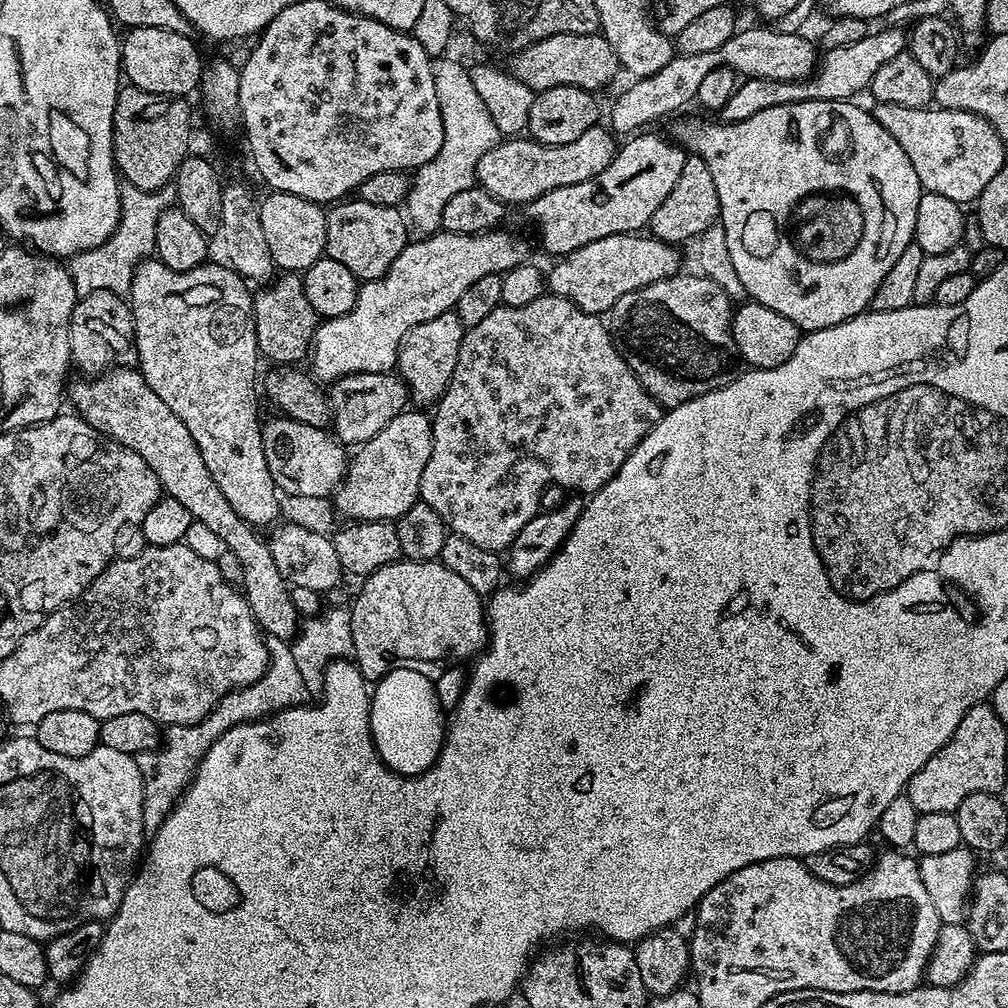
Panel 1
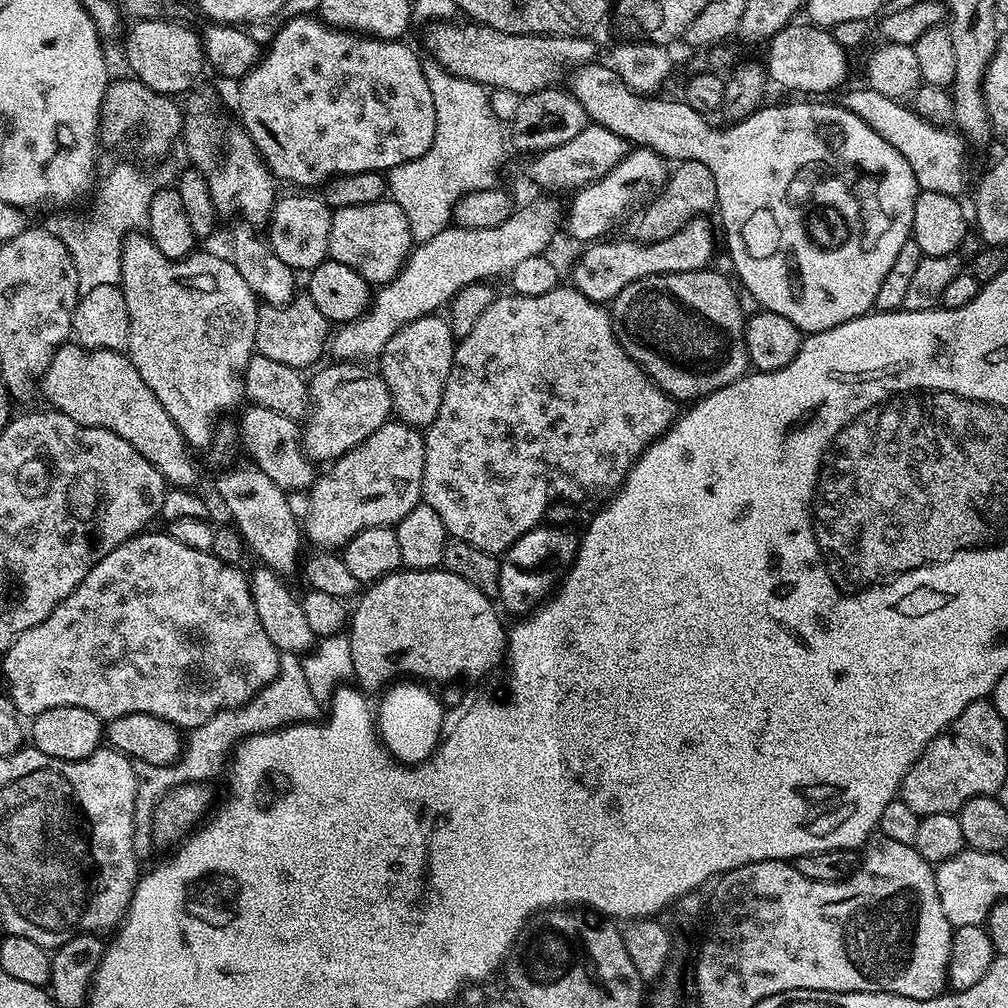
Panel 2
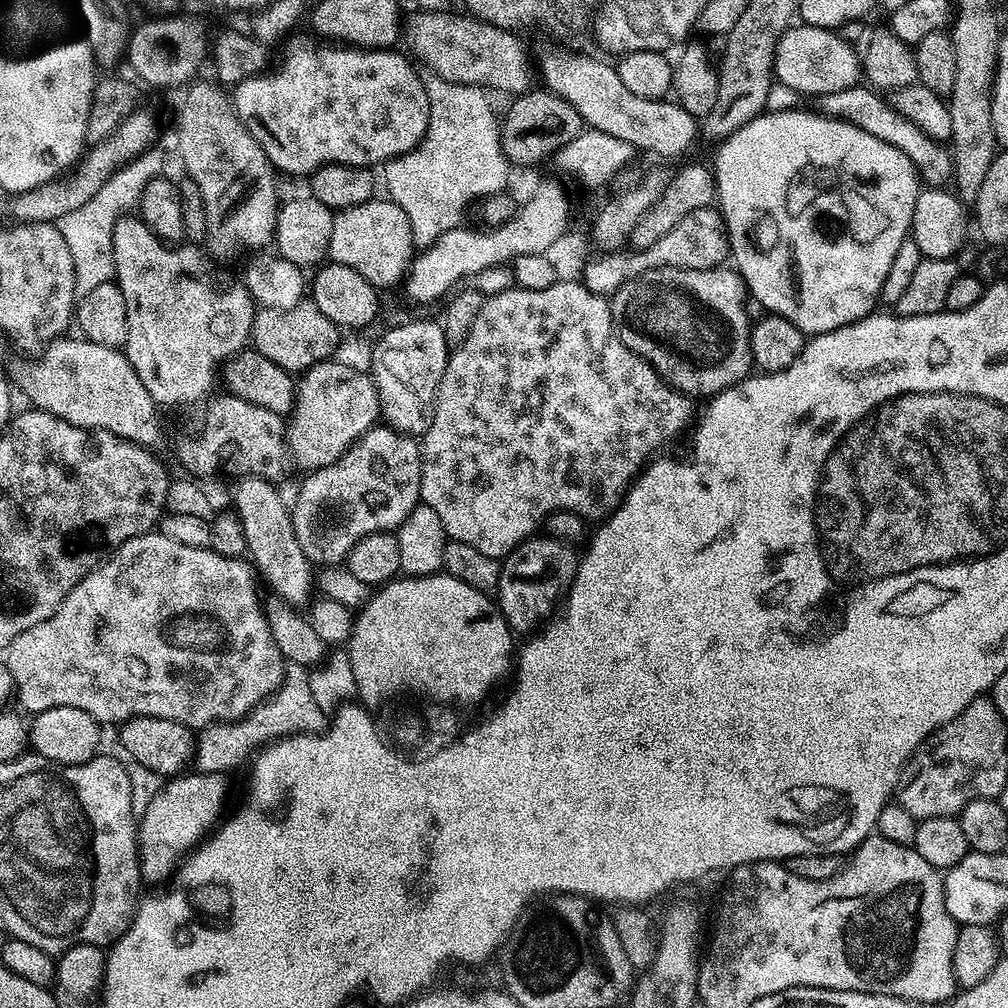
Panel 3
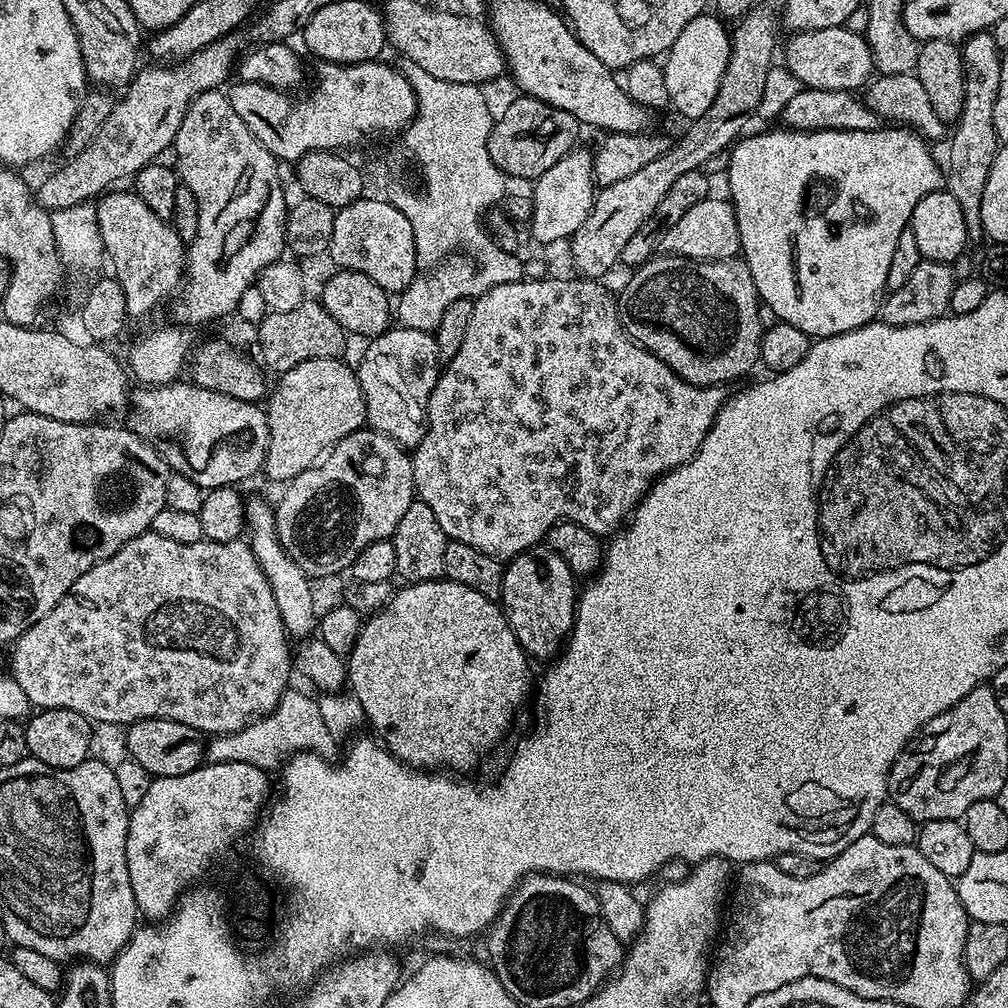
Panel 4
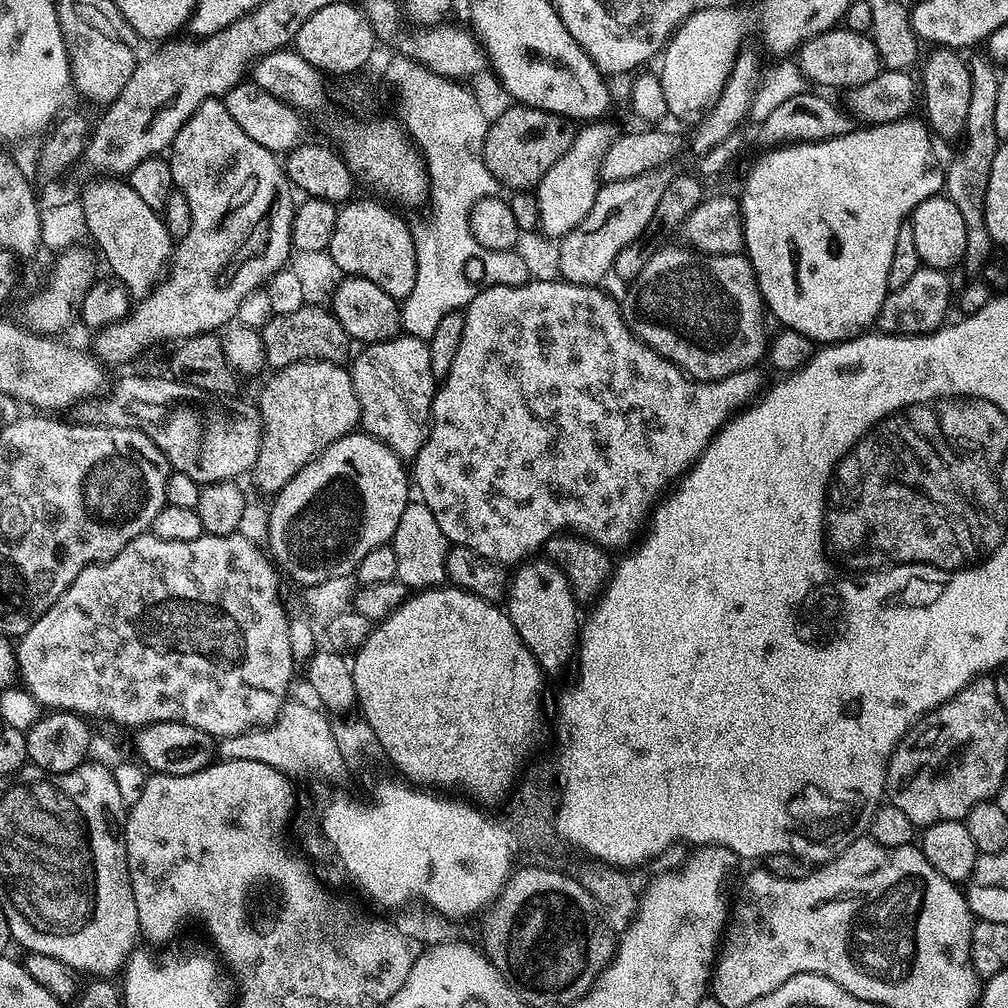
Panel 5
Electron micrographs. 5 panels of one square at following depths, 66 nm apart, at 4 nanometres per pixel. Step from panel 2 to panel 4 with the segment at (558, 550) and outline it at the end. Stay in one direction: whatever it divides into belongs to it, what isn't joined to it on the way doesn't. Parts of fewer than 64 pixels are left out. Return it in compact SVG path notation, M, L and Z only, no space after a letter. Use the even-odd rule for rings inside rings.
M546 546L527 548L504 564L499 603L504 617L529 657L551 661L565 647L576 620L578 577L554 550Z

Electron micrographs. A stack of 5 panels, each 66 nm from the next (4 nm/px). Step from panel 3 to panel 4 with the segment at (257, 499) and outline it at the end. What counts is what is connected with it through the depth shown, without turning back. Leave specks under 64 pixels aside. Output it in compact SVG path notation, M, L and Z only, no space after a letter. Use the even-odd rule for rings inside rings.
M249 499L246 504L246 532L250 537L252 553L254 558L262 566L270 582L270 590L274 590L274 602L278 602L280 617L284 623L284 631L291 634L300 624L311 633L318 624L318 611L316 604L312 601L313 581L296 565L294 558L286 554L282 542L276 533L276 514L271 503L267 504L264 500Z

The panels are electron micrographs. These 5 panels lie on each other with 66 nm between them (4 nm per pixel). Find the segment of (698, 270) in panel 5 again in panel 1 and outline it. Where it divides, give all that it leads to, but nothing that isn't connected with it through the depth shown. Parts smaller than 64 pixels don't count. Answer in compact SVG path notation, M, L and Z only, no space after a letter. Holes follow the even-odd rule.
M677 274L662 282L642 286L630 294L622 294L607 313L606 323L612 333L612 341L622 354L626 366L638 378L638 382L665 409L676 408L679 404L690 402L702 394L712 392L728 383L732 363L737 363L738 353L732 337L733 301L722 290L722 286L710 282L710 278L693 274Z

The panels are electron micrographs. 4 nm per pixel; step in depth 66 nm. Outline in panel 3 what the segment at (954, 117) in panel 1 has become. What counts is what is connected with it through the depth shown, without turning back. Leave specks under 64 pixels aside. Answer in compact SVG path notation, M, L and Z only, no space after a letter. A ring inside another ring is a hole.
M857 86L846 90L834 90L834 94L815 97L814 104L819 115L828 116L831 120L841 120L858 130L866 130L868 136L878 138L882 142L890 142L915 166L920 179L925 185L933 188L944 188L952 174L952 158L949 149L939 140L931 140L910 118L902 118L898 110L893 108L887 99L884 100L879 91L868 86Z

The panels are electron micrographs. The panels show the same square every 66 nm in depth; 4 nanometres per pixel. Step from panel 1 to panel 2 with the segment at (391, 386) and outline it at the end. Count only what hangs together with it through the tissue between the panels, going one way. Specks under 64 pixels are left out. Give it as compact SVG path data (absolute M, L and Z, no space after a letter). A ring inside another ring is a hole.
M331 362L317 367L308 380L308 410L302 420L302 447L304 455L313 462L328 460L335 462L356 448L374 430L389 423L393 415L392 395L384 380L375 371L367 372L367 367L357 366L352 362Z

